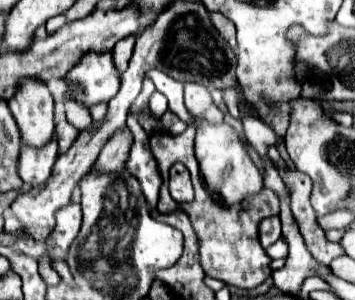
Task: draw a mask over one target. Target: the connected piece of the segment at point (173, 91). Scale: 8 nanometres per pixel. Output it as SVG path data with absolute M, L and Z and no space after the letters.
M158 68L149 70L146 76L156 84L156 90L162 92L162 94L168 98L168 108L170 108L182 122L186 122L188 126L198 128L196 122L194 122L194 116L186 110L186 106L184 106L184 102L182 102L182 84L180 84L180 82L176 82L174 78L170 78L168 74L162 72L162 70L158 70Z

